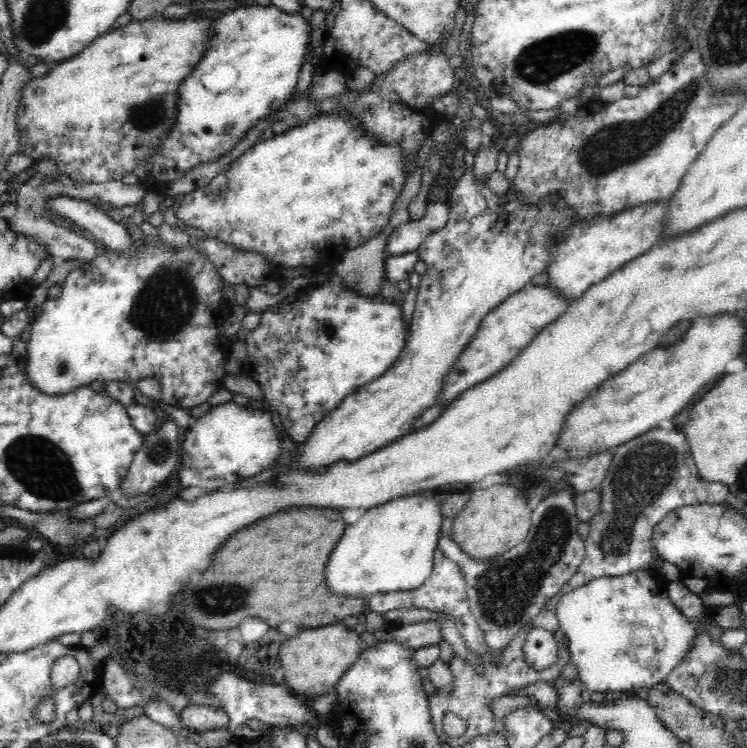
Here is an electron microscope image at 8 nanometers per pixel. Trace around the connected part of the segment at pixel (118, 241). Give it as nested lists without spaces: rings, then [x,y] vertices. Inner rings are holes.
[[[54,196],[44,200],[46,210],[60,214],[60,216],[72,221],[76,226],[82,226],[90,230],[92,239],[101,240],[102,245],[124,252],[134,246],[134,241],[128,235],[126,226],[117,223],[98,211],[88,200],[70,198],[69,196]]]

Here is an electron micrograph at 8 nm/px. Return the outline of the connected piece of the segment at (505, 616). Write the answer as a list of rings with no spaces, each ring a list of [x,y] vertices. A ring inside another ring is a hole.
[[[456,483],[415,492],[419,496],[431,497],[441,504],[442,532],[438,538],[438,549],[462,570],[467,583],[469,609],[481,628],[490,652],[504,654],[518,631],[532,622],[546,602],[565,588],[583,562],[586,555],[585,542],[582,542],[577,532],[579,522],[574,508],[573,489],[562,485],[562,491],[550,494],[535,507],[527,538],[522,543],[512,547],[506,554],[484,560],[470,559],[451,535],[452,524],[468,502],[474,491],[473,487],[466,483]]]

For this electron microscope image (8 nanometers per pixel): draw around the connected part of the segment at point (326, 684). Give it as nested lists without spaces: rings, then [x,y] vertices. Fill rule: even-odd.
[[[342,622],[314,629],[308,629],[307,627],[298,628],[297,633],[294,636],[288,636],[281,645],[279,664],[283,666],[285,674],[278,680],[285,682],[289,686],[291,694],[298,694],[298,696],[319,696],[326,694],[326,692],[331,692],[335,689],[340,676],[352,667],[354,662],[357,662],[360,657],[359,635],[355,629],[351,629]]]

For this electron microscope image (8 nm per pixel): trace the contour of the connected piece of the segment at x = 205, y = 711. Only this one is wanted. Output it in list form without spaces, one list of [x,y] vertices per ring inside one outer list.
[[[189,703],[179,716],[190,732],[210,732],[214,728],[224,728],[229,724],[228,715],[220,707],[211,709]]]

